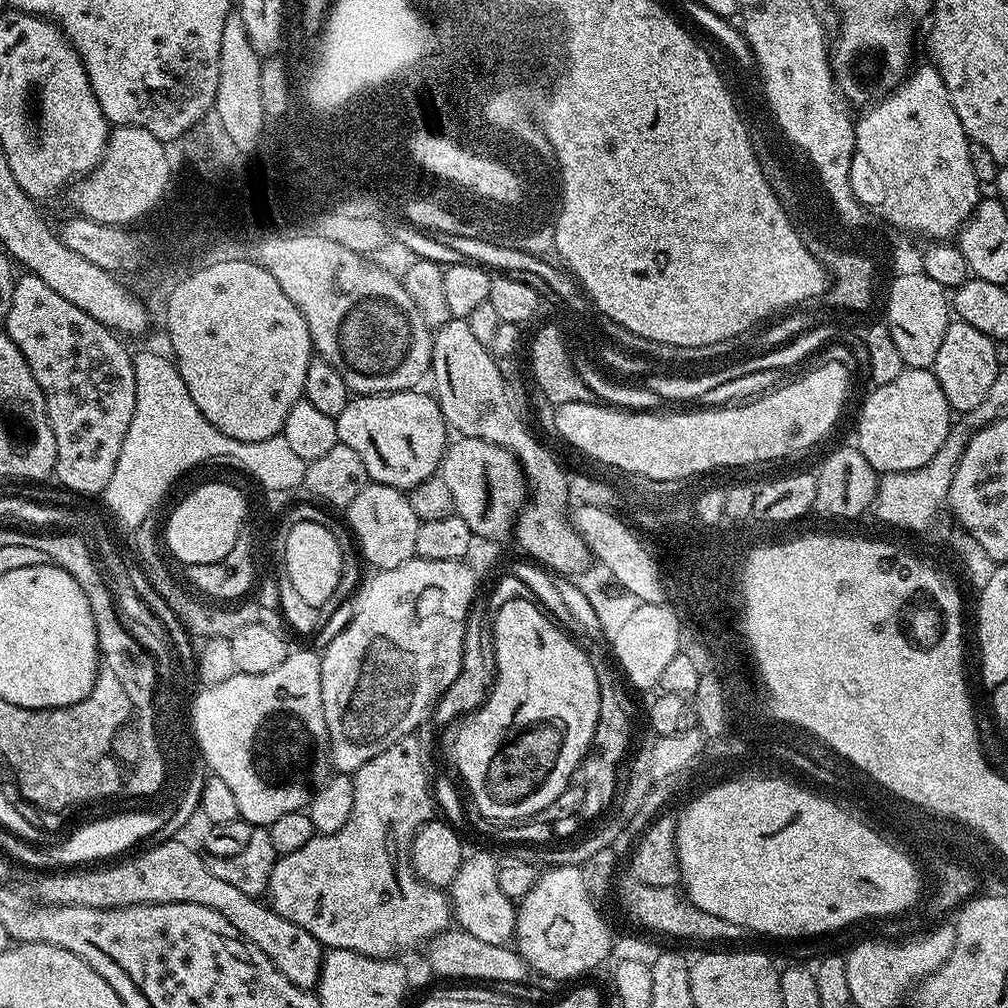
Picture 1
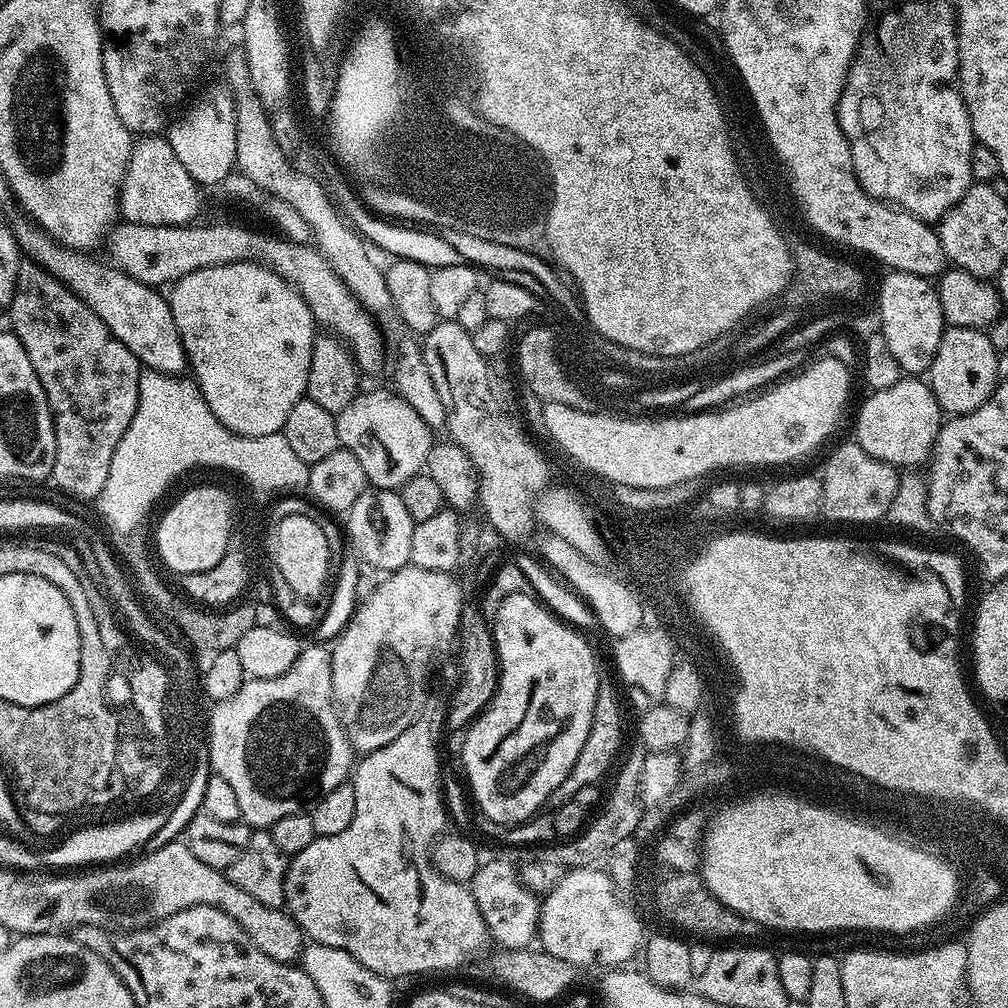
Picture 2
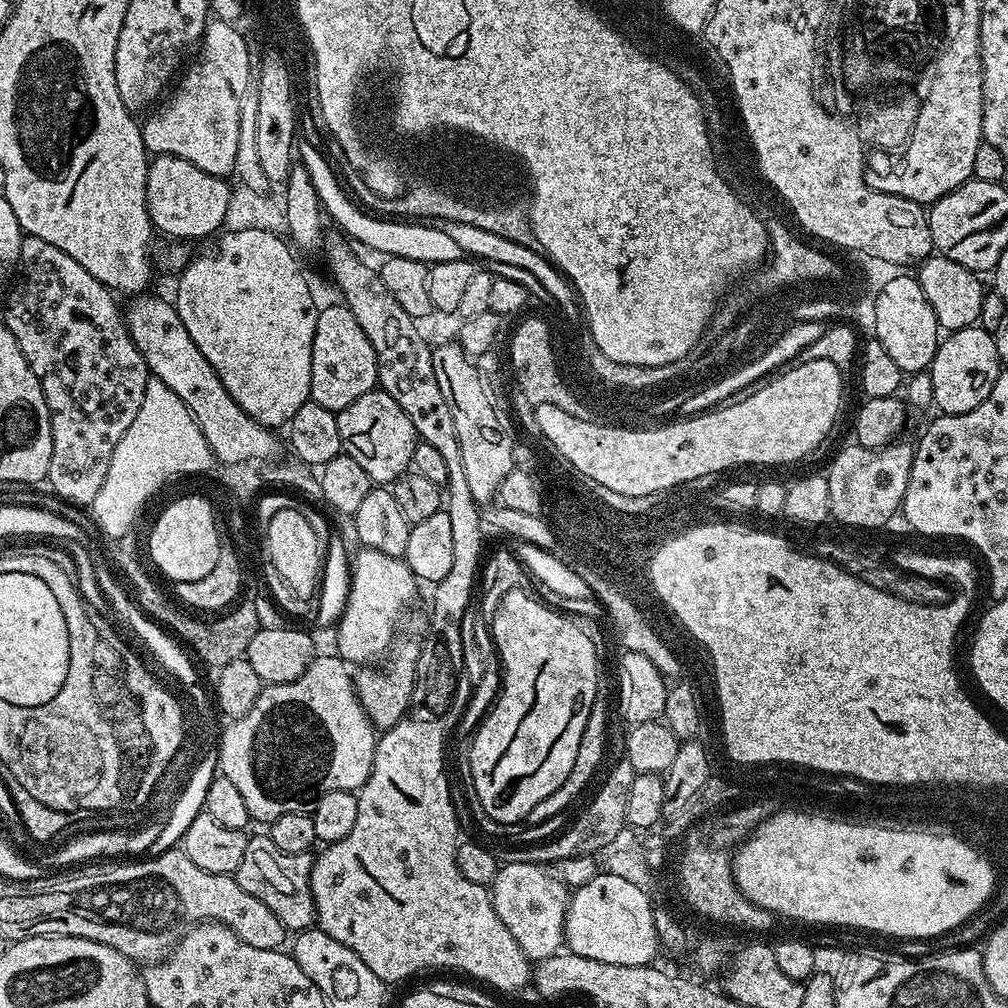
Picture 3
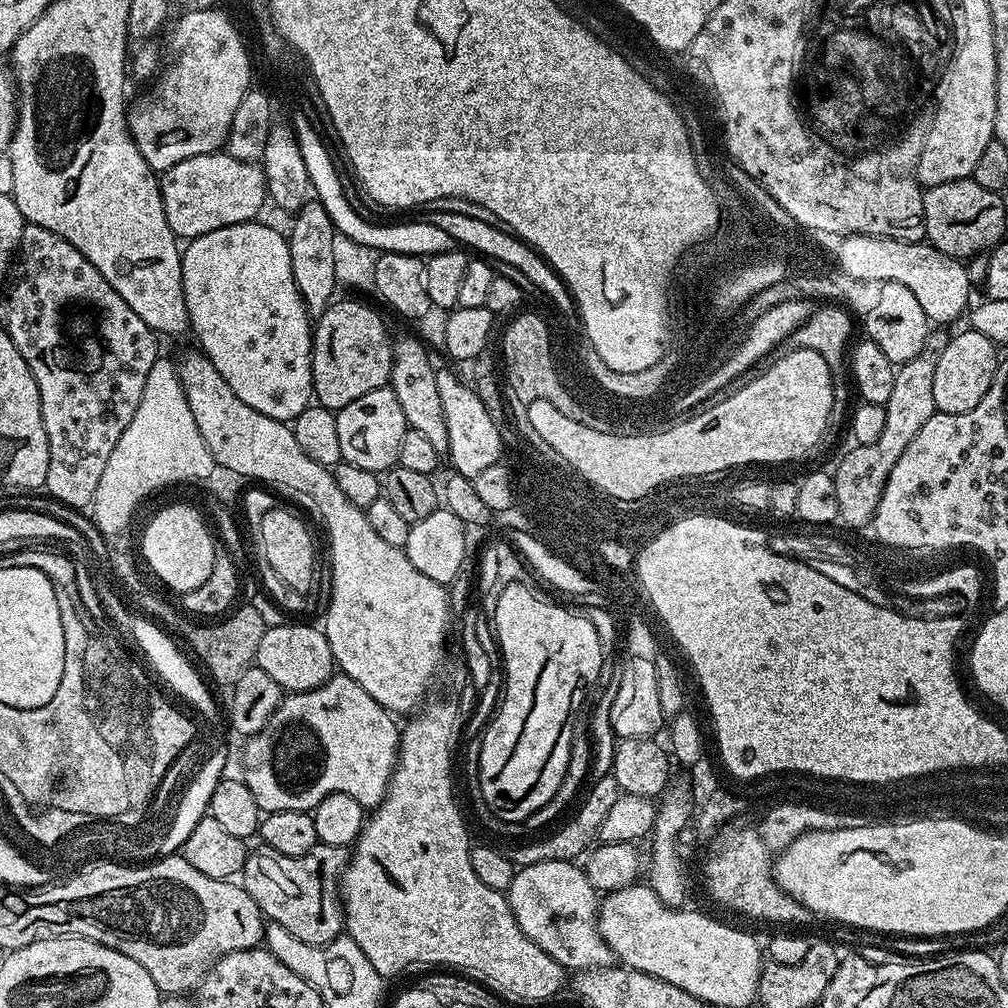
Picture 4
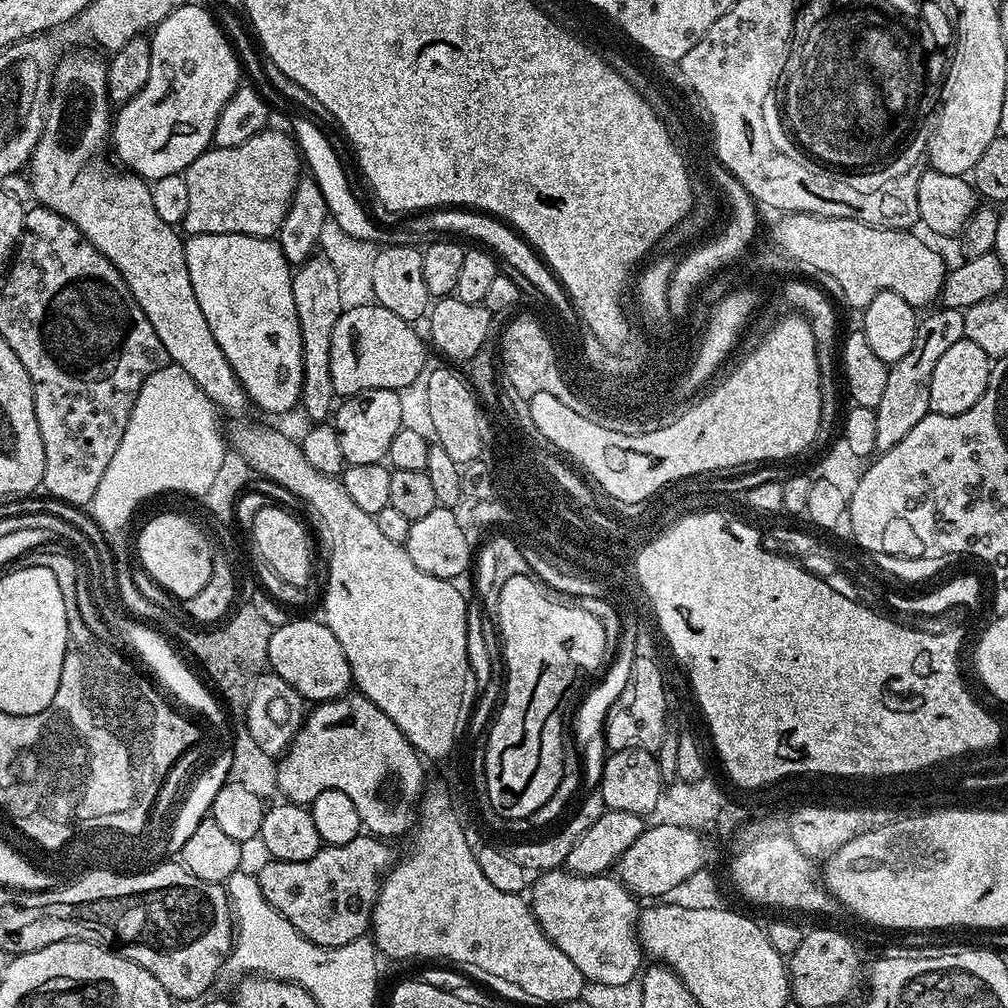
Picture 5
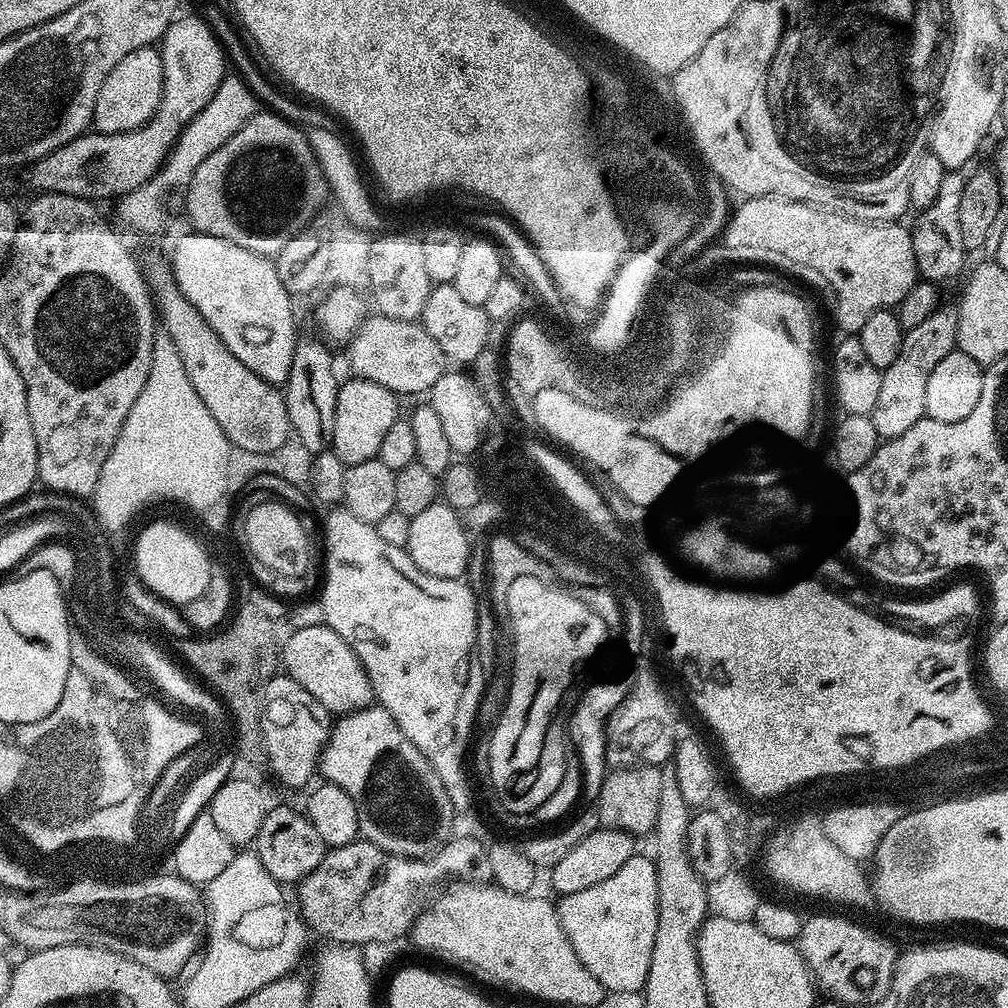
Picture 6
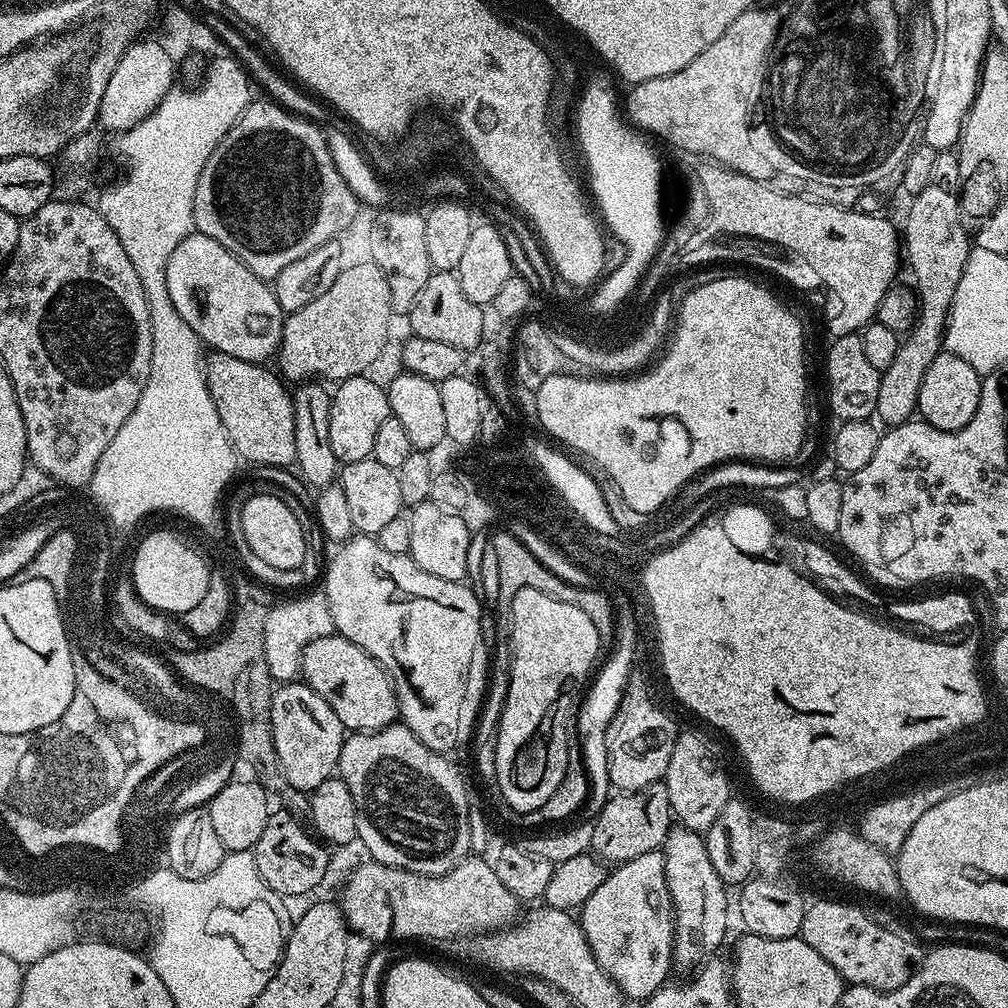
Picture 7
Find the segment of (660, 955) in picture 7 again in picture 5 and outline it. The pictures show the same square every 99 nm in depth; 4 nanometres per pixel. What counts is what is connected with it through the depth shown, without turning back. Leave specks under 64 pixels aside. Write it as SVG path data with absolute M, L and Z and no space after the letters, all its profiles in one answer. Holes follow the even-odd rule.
M563 867L542 871L530 884L530 907L538 926L578 966L578 970L584 976L585 981L605 983L608 986L622 986L637 979L641 971L640 938L638 935L638 903L637 897L630 891L628 885L620 883L612 874L598 876L579 876L576 872L569 872Z

